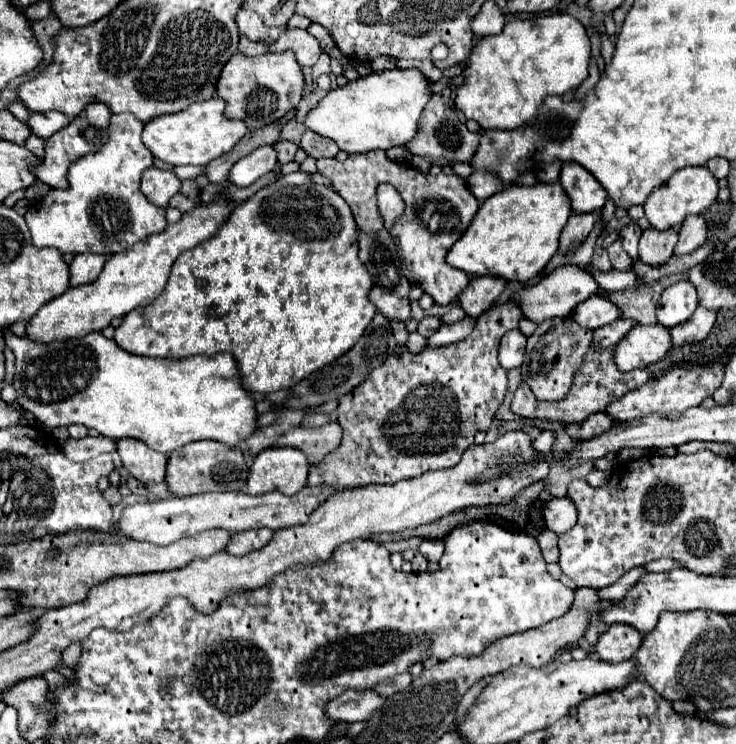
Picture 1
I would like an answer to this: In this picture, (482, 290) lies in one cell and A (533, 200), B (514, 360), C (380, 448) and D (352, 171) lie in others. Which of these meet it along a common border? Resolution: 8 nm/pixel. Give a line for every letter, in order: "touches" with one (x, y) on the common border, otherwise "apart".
A: touches (492, 276)
B: apart
C: touches (483, 312)
D: touches (462, 289)

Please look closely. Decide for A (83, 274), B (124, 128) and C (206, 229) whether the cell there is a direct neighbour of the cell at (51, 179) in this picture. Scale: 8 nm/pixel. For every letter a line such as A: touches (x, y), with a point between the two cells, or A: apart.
A: apart
B: touches (67, 171)
C: apart

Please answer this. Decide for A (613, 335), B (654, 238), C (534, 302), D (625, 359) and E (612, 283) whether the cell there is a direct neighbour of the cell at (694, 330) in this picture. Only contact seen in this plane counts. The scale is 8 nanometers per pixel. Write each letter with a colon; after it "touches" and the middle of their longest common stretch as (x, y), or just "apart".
A: apart
B: apart
C: apart
D: touches (669, 337)
E: apart

